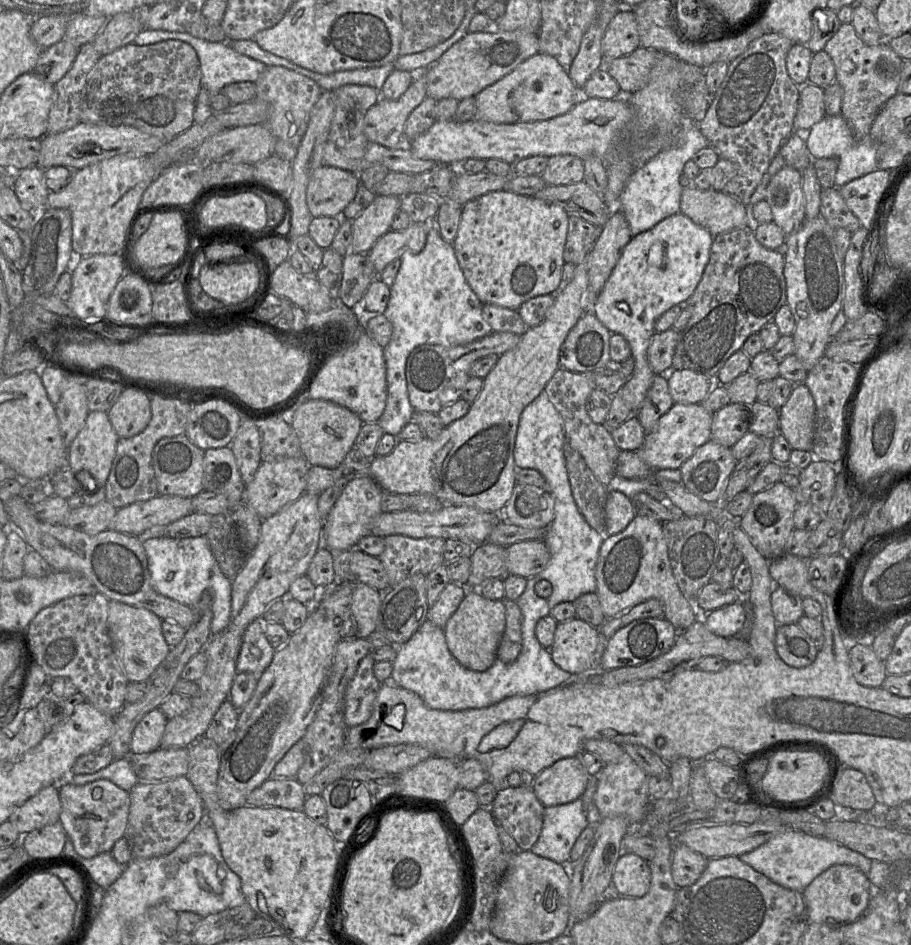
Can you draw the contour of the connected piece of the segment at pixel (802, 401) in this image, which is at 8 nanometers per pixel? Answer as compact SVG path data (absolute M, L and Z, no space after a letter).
M795 384L787 402L779 409L779 432L792 449L811 451L814 444L816 407L809 388Z

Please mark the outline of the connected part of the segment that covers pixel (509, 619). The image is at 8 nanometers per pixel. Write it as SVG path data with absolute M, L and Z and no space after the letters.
M504 599L506 625L497 648L496 659L505 664L514 662L522 651L522 612L516 601Z

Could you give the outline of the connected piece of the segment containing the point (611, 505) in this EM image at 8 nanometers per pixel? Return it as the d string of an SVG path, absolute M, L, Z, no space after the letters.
M620 491L608 493L605 507L605 535L615 535L623 531L636 516L631 499Z

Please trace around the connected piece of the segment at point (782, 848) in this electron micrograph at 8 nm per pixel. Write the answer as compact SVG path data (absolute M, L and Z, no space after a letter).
M804 832L777 834L755 850L740 855L739 858L774 883L801 893L818 875L833 865L852 865L867 875L873 864L873 860L836 841Z

